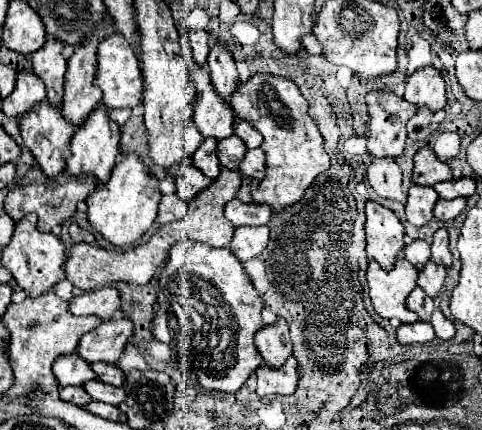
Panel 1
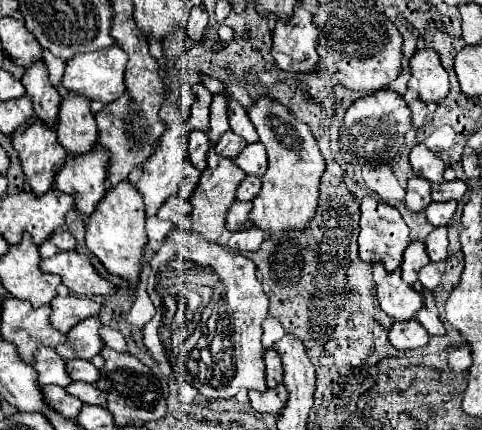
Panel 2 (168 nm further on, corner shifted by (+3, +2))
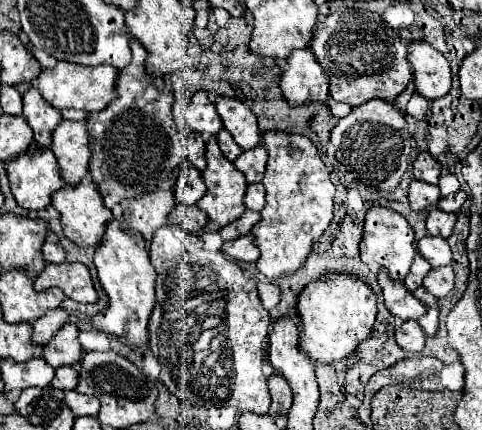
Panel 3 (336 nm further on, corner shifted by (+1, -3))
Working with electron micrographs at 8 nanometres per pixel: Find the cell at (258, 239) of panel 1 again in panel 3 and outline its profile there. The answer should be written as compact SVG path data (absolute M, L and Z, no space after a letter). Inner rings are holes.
M249 233L249 235L243 235L235 241L227 241L223 243L223 251L237 259L237 261L247 261L247 263L255 263L259 259L259 249L255 245L255 237Z

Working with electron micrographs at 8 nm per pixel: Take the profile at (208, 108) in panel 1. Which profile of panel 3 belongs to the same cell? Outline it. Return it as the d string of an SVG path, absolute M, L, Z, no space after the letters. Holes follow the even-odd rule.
M197 91L191 97L191 103L187 107L187 125L193 131L201 133L205 139L209 139L211 135L215 135L223 129L221 117L219 117L215 105L209 101L205 91Z

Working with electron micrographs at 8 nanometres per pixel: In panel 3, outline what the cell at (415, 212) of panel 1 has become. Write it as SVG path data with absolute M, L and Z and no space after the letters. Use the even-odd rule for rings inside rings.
M413 179L409 185L409 205L413 211L423 211L427 207L437 205L439 201L439 187L431 183L423 183L419 179Z

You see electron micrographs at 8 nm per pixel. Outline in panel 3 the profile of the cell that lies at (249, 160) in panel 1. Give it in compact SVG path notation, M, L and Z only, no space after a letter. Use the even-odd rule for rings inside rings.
M259 145L251 151L243 151L233 165L245 175L247 183L261 183L265 175L265 163L267 163L267 151L263 145Z

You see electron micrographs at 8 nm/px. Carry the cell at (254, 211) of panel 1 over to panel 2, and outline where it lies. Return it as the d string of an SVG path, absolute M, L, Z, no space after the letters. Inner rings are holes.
M237 200L237 202L231 206L231 210L227 212L227 224L225 224L225 228L227 228L229 232L237 232L237 230L247 230L247 228L251 228L251 226L253 226L251 220L249 220L251 208L253 208L251 202L239 202L239 200Z

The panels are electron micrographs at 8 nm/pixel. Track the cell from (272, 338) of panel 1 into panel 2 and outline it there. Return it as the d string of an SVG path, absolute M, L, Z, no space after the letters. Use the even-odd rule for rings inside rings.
M273 348L265 350L265 364L267 364L267 386L277 388L283 382L283 366Z

